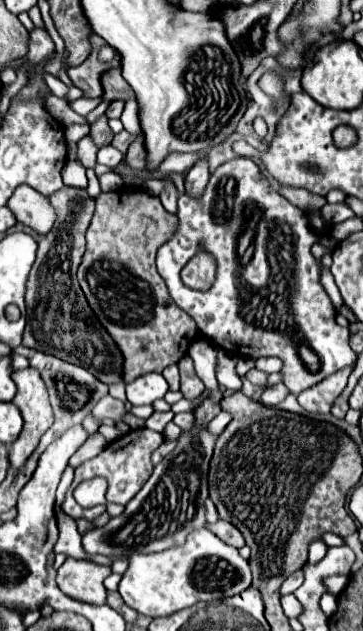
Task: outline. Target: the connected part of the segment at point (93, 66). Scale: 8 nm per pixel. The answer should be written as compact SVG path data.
M92 35L92 53L90 57L78 65L78 67L70 67L68 75L74 81L76 87L80 87L86 97L100 97L102 95L102 85L100 85L100 75L112 67L120 67L120 55L118 51L112 49L114 57L110 61L102 61L100 59L100 51L102 47L106 47L108 43L104 43L104 39L100 35Z

